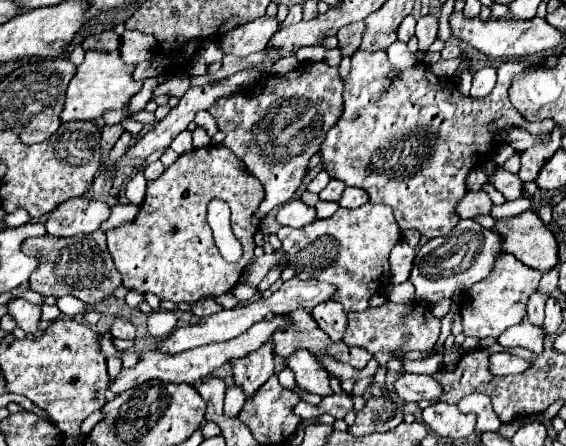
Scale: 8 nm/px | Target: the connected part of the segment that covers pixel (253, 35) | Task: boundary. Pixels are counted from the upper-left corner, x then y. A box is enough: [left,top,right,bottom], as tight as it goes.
[220,16,278,56]

